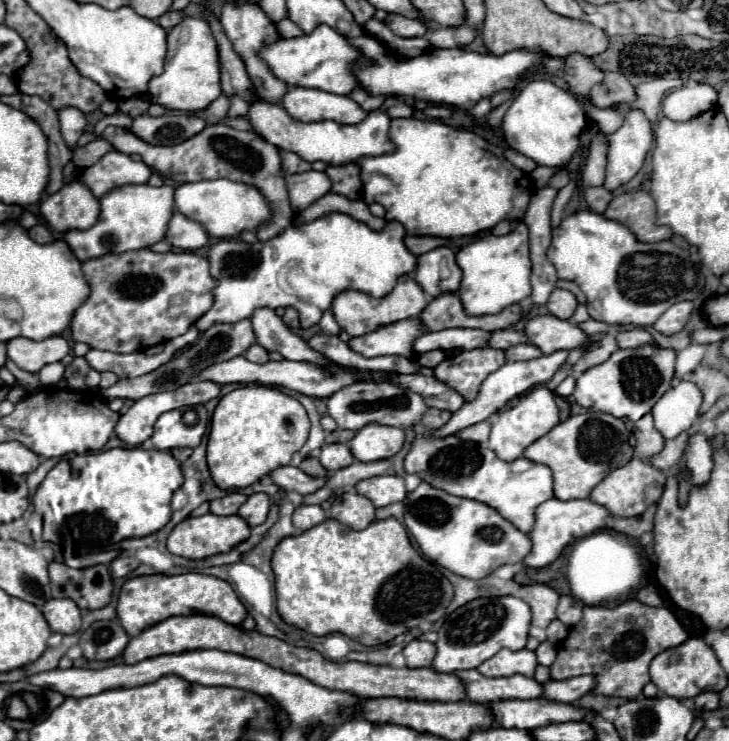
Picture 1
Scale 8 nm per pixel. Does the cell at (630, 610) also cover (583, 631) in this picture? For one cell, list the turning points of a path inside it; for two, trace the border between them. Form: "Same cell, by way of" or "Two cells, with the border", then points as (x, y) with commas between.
Same cell, by way of (606, 622)

